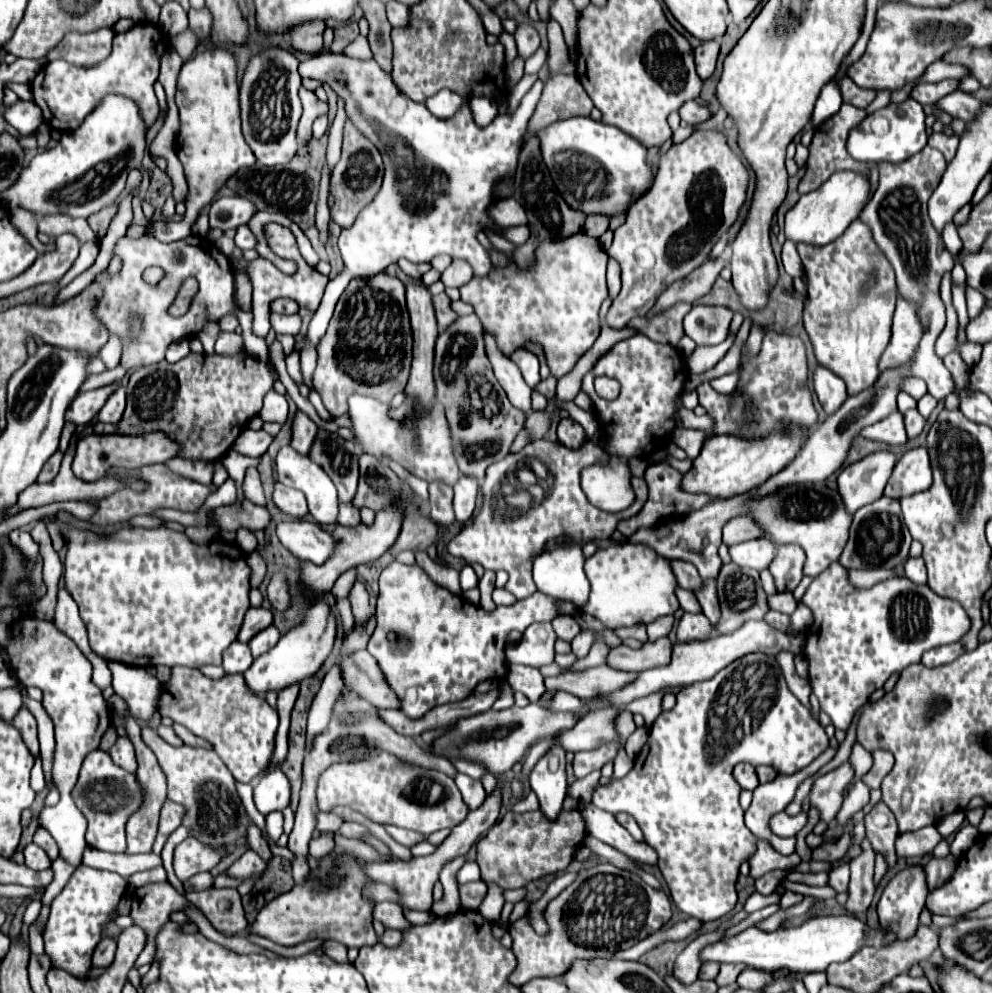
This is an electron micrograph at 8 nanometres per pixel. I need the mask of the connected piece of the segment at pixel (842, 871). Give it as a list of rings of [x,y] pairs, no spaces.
[[[840,865],[838,869],[830,871],[830,875],[828,875],[828,887],[832,887],[836,893],[844,893],[846,887],[848,887],[848,877],[850,877],[848,865]]]

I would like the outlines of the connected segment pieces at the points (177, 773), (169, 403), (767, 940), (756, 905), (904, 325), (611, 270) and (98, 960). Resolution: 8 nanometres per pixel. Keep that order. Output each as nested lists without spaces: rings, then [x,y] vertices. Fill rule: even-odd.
[[[142,727],[142,739],[152,749],[160,769],[166,775],[168,799],[186,807],[182,825],[192,829],[192,837],[198,837],[198,841],[206,841],[214,847],[222,847],[226,843],[238,841],[238,837],[246,837],[250,819],[236,793],[232,773],[214,751],[192,749],[188,745],[176,749],[160,739],[158,733],[150,727]]]
[[[190,353],[178,363],[168,363],[160,361],[150,367],[136,369],[130,375],[126,393],[128,393],[128,405],[124,411],[124,417],[118,425],[106,425],[106,423],[96,423],[94,433],[118,433],[118,435],[142,435],[142,433],[152,433],[152,431],[162,431],[168,437],[172,437],[174,443],[180,445],[180,455],[182,459],[190,461],[218,461],[222,459],[230,445],[234,443],[234,437],[246,427],[246,423],[262,409],[262,399],[264,395],[272,389],[274,385],[274,369],[268,363],[258,361],[250,353],[238,353],[238,355],[198,355]]]
[[[816,915],[804,919],[800,925],[784,927],[778,931],[762,931],[758,927],[748,927],[738,935],[724,937],[700,951],[700,961],[716,963],[744,963],[754,969],[774,971],[786,967],[794,973],[826,971],[826,965],[834,961],[846,961],[864,945],[866,925],[854,915]]]
[[[778,891],[770,893],[770,895],[760,895],[760,893],[754,893],[754,895],[746,901],[744,909],[746,909],[748,913],[754,913],[756,909],[764,909],[766,905],[772,905],[772,903],[778,903],[778,901],[780,901],[780,893],[778,893]]]
[[[898,297],[892,325],[892,339],[878,361],[878,369],[884,371],[886,367],[898,367],[910,361],[910,355],[914,355],[920,337],[922,337],[922,325],[916,315],[916,305]]]
[[[608,259],[608,283],[610,283],[610,297],[616,297],[620,291],[620,265],[616,259]]]
[[[104,937],[96,949],[94,949],[94,957],[92,957],[92,965],[94,967],[108,967],[114,961],[114,953],[116,953],[116,941],[112,937]]]

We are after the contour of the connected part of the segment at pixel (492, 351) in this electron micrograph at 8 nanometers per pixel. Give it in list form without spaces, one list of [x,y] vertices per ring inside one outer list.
[[[484,331],[484,345],[486,345],[486,355],[488,355],[490,363],[492,363],[494,375],[498,379],[498,383],[502,385],[502,389],[506,391],[508,399],[512,401],[514,407],[528,413],[530,411],[532,389],[526,385],[524,377],[520,375],[520,369],[516,367],[516,363],[508,355],[504,355],[500,351],[500,347],[496,345],[494,335],[490,335],[486,331]]]

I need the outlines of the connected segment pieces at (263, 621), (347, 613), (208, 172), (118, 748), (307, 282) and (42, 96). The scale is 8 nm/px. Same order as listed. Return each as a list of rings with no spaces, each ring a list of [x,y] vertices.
[[[250,607],[246,617],[244,617],[244,623],[242,623],[242,629],[238,633],[238,641],[242,643],[248,643],[258,631],[266,629],[268,625],[272,625],[274,617],[272,617],[272,611],[270,609],[264,609],[264,607]]]
[[[338,599],[338,601],[336,601],[336,607],[338,607],[338,613],[340,613],[342,625],[344,625],[346,629],[352,629],[352,625],[354,625],[354,617],[352,617],[352,611],[350,611],[350,603],[348,603],[348,599]]]
[[[220,49],[198,53],[194,59],[188,59],[180,73],[178,73],[178,85],[176,85],[176,105],[180,109],[180,131],[176,139],[176,155],[180,163],[184,165],[184,175],[188,181],[188,197],[186,197],[186,215],[182,223],[171,221],[154,221],[154,237],[162,243],[172,243],[182,237],[190,235],[190,227],[196,221],[202,207],[210,205],[212,199],[218,195],[218,191],[224,187],[224,183],[242,167],[252,167],[256,163],[256,157],[248,143],[244,141],[242,129],[240,129],[240,105],[238,105],[238,77],[236,77],[236,59]]]
[[[118,737],[114,747],[110,749],[110,755],[116,765],[122,765],[122,769],[136,773],[136,757],[134,757],[134,745],[128,737]]]
[[[298,257],[298,271],[294,275],[284,275],[282,271],[278,271],[270,261],[266,259],[254,259],[254,261],[246,261],[246,273],[252,281],[252,297],[254,297],[254,321],[252,321],[252,331],[258,337],[266,337],[270,331],[270,301],[276,297],[290,297],[294,301],[298,301],[300,307],[306,307],[310,311],[315,312],[322,301],[322,293],[326,289],[328,277],[318,273],[314,267],[306,265],[306,261],[302,257]]]
[[[148,21],[136,23],[124,33],[116,33],[112,53],[98,65],[84,69],[66,61],[50,61],[32,81],[34,103],[42,109],[44,121],[56,131],[74,131],[96,109],[96,105],[110,93],[124,95],[136,101],[140,117],[146,127],[152,127],[158,117],[158,101],[154,95],[154,83],[158,79],[160,57],[168,51],[166,33]]]

